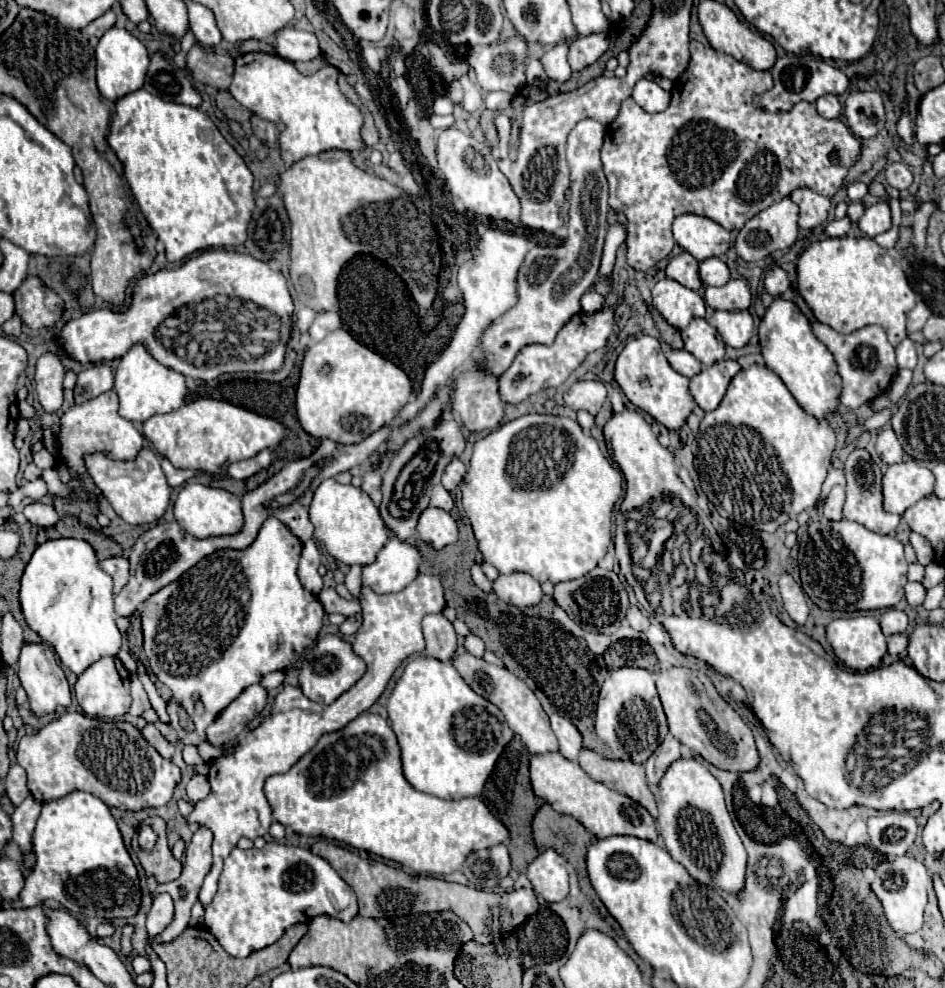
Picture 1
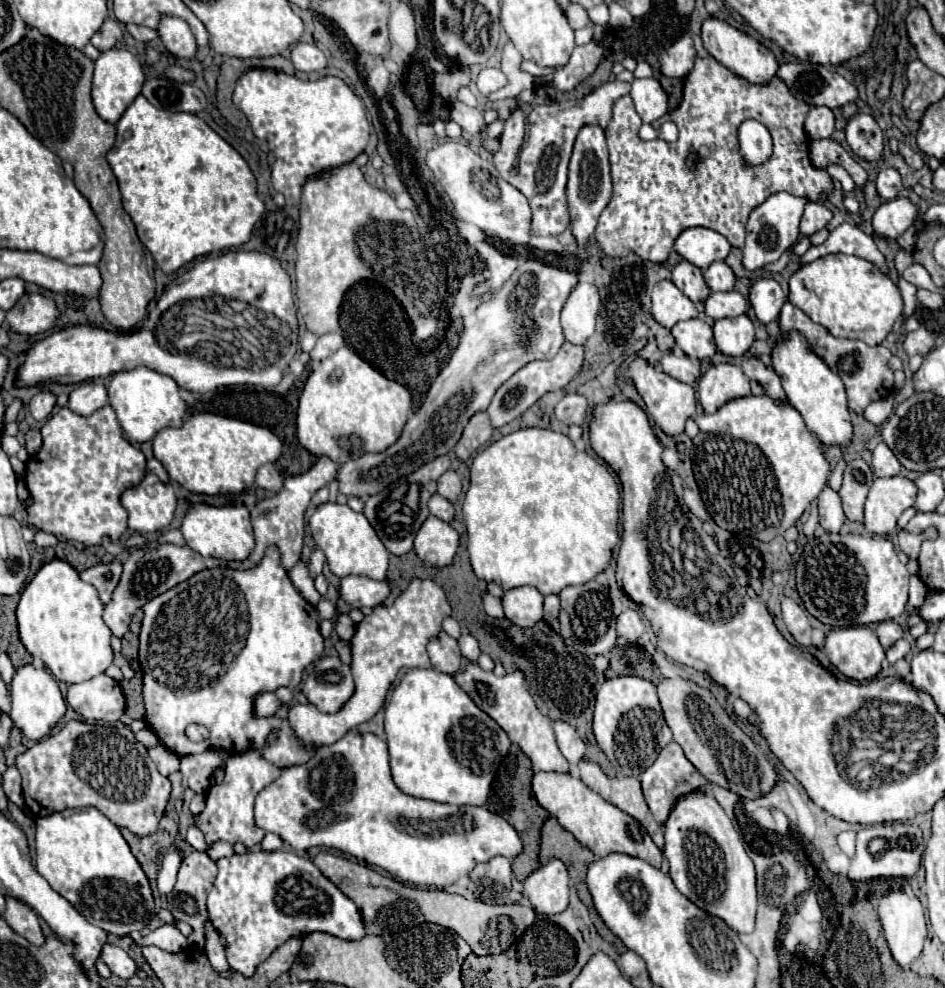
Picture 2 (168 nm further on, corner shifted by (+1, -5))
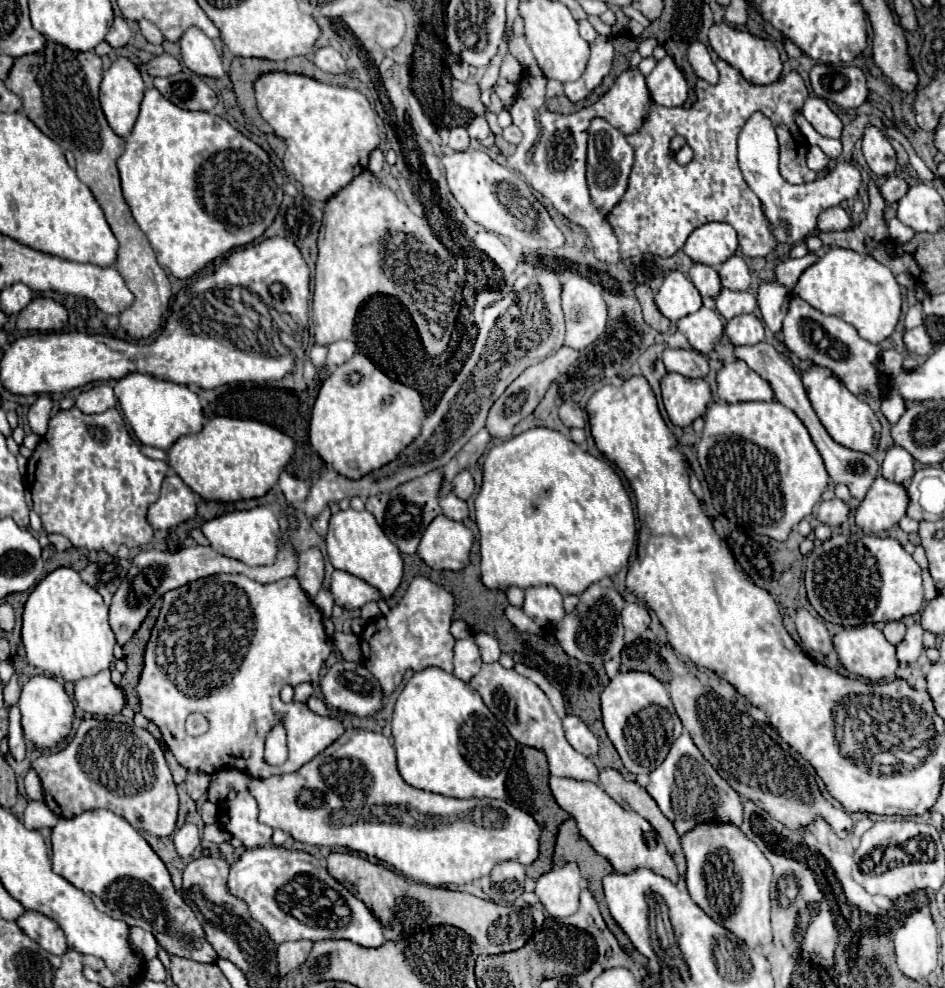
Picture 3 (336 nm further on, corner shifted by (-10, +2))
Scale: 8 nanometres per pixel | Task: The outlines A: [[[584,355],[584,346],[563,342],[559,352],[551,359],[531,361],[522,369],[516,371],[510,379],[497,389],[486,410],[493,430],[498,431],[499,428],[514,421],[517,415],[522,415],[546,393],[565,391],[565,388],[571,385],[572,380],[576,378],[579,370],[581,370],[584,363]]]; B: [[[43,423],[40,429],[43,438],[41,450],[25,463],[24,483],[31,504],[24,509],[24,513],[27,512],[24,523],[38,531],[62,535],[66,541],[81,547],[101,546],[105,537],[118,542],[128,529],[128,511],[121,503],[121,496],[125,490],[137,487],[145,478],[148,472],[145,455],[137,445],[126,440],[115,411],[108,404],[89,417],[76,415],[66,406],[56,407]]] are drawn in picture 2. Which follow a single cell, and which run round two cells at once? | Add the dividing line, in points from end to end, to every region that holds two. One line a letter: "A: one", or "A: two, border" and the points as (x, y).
A: one
B: one

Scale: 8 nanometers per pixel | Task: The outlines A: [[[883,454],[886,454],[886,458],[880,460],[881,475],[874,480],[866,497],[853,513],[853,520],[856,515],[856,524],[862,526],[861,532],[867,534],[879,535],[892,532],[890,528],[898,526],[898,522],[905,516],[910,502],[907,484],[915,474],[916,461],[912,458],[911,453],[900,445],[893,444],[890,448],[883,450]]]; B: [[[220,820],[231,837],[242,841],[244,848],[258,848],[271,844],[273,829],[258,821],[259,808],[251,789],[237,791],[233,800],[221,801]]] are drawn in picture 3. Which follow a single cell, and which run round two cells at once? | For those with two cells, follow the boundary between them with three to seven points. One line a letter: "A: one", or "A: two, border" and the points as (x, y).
A: two, border (880, 475), (891, 481), (904, 482), (906, 484)
B: one

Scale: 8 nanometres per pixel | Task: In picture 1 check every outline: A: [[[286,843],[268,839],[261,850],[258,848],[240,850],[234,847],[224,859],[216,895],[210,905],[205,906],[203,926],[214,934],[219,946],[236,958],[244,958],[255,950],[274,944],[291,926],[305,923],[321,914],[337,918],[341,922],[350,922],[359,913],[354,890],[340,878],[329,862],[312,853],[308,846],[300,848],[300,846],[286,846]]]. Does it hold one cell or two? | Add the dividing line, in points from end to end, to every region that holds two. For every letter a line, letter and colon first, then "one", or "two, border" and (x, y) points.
A: one

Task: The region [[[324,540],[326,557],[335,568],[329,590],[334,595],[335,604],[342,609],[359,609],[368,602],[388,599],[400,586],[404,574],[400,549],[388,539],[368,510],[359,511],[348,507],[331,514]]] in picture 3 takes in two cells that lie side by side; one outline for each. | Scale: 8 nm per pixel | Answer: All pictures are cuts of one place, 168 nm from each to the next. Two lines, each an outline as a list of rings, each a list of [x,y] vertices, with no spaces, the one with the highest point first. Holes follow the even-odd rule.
[[[345,510],[331,514],[329,529],[325,536],[326,553],[336,570],[342,570],[362,578],[378,589],[382,599],[388,599],[397,590],[403,578],[404,560],[400,549],[394,545],[380,528],[374,515],[368,510]]]
[[[334,569],[331,581],[329,590],[334,595],[335,604],[342,609],[359,609],[368,602],[381,600],[377,588],[354,574]]]

